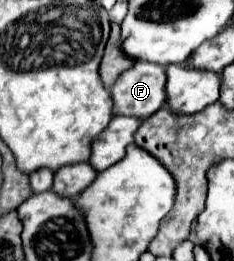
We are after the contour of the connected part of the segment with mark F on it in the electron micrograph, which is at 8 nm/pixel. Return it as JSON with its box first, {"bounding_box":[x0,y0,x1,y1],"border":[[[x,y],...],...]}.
{"bounding_box":[112,61,166,119],"border":[[[134,61],[112,85],[112,113],[136,119],[154,115],[166,99],[166,69],[156,63]]]}

